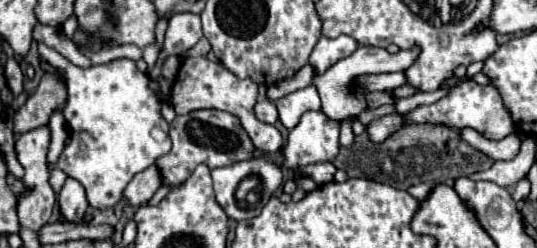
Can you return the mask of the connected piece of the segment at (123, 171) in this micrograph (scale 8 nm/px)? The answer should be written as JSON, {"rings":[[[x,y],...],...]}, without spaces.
{"rings":[[[38,44],[40,56],[54,68],[64,68],[68,102],[64,118],[72,128],[70,144],[62,150],[58,168],[78,180],[92,208],[116,206],[128,182],[170,152],[170,124],[160,114],[160,98],[150,88],[148,74],[136,68],[134,60],[118,58],[108,64],[80,68],[46,44]]]}

